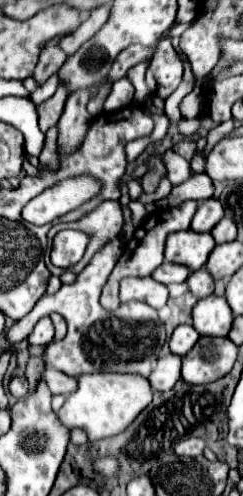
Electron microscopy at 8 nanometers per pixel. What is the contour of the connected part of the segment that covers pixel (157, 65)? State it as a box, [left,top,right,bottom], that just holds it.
[147,38,183,92]

